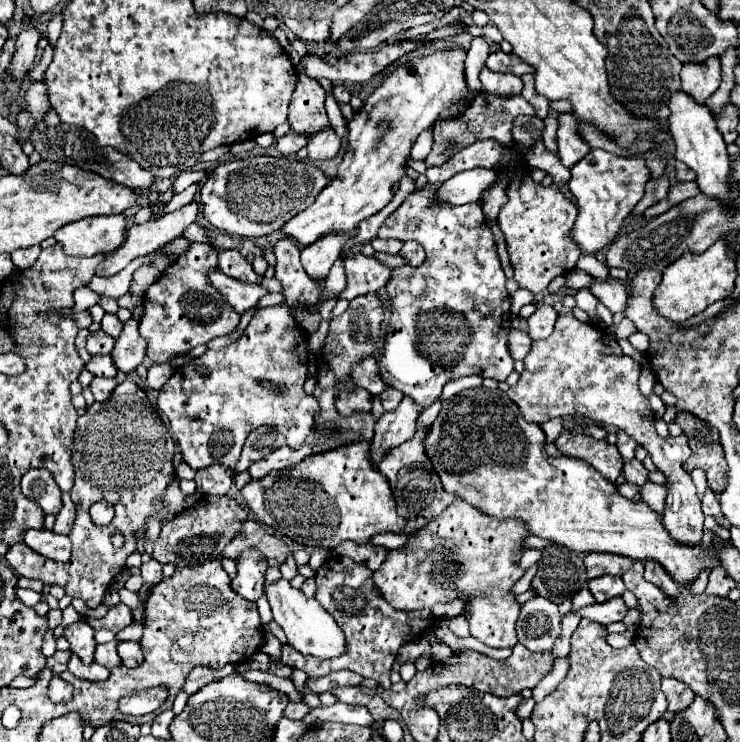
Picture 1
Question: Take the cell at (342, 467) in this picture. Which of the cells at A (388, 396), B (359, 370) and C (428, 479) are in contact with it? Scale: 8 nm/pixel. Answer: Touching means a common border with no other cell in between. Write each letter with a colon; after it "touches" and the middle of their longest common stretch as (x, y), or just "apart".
A: apart
B: apart
C: touches (391, 492)

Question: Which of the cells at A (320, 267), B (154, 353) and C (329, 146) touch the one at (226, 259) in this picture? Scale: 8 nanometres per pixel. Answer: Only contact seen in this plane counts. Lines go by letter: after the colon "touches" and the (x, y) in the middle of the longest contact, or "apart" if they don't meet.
A: apart
B: touches (218, 259)
C: apart

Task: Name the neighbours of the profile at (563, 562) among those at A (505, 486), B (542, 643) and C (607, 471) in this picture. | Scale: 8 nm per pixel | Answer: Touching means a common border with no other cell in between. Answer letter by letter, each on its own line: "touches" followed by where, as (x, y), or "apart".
A: touches (566, 546)
B: touches (548, 598)
C: apart

